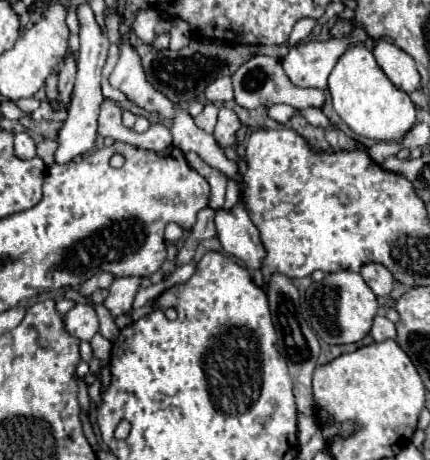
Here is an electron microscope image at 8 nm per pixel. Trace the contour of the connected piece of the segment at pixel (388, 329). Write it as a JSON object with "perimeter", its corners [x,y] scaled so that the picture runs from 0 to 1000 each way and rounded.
{"perimeter":[[[874,687],[870,691],[870,709],[860,717],[860,730],[874,739],[874,743],[893,743],[902,735],[921,735],[921,709],[893,691],[893,687]]]}

